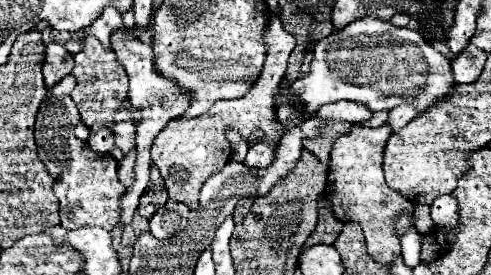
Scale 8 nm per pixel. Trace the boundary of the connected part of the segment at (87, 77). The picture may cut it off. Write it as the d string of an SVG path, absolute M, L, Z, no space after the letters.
M93 36L85 38L85 46L81 52L75 54L75 68L73 74L79 78L75 90L73 90L73 102L79 108L81 120L85 122L85 126L89 130L97 130L97 128L113 128L115 118L113 114L125 104L127 110L131 112L131 122L139 124L141 122L141 110L129 104L129 84L127 84L127 72L125 68L117 62L115 52L107 50L99 40L95 40Z

